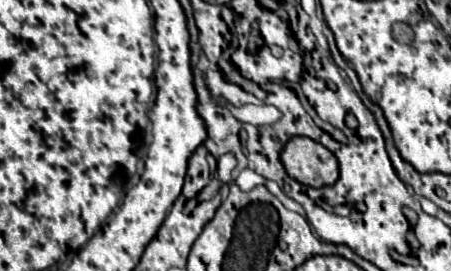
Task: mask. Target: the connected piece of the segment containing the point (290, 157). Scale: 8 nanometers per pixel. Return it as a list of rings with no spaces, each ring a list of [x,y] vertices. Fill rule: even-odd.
[[[293,136],[283,146],[279,158],[285,172],[305,186],[331,186],[339,178],[339,164],[335,156],[307,136]]]

